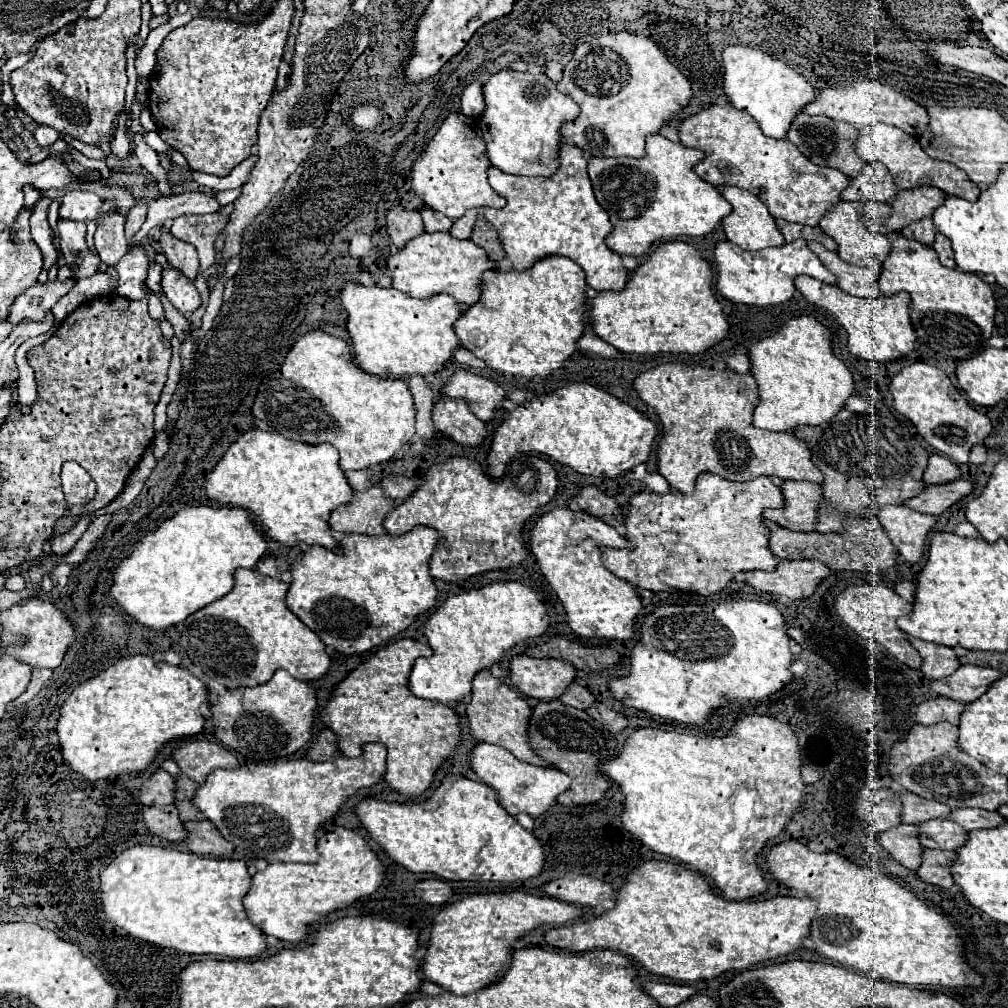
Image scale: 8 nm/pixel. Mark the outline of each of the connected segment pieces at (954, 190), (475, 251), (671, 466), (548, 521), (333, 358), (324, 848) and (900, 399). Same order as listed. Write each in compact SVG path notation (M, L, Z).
M871 124L871 126L863 126L859 128L859 136L855 140L855 152L861 156L861 160L865 162L881 162L889 168L895 184L903 190L903 188L913 188L913 186L937 186L947 194L959 196L959 198L967 198L967 200L977 200L979 196L979 186L973 184L967 174L963 170L959 170L955 164L943 162L943 160L935 160L929 158L923 148L919 146L915 136L909 136L907 132L893 128L889 124Z
M423 232L417 238L409 240L409 244L405 244L403 248L399 248L395 254L389 254L387 258L387 268L391 272L391 286L395 290L401 290L413 298L429 298L431 294L449 294L455 300L459 300L461 304L475 304L475 300L479 300L479 280L481 274L485 272L485 268L495 268L495 264L487 258L485 250L477 248L471 240L457 240L453 238L449 232Z
M667 362L637 376L633 388L659 416L663 436L657 442L657 468L675 490L691 492L695 478L703 470L741 482L761 474L817 484L823 480L823 474L811 462L805 442L789 432L771 432L753 426L751 416L759 396L751 374Z
M553 508L551 512L533 518L529 538L529 552L535 556L543 578L565 606L569 628L585 638L615 638L629 640L635 634L637 616L641 614L641 600L635 586L617 578L601 564L601 546L629 548L623 536L603 520L587 512L569 508Z
M311 330L297 338L281 368L261 382L251 412L289 440L333 444L339 450L339 468L343 472L391 460L393 454L415 434L415 406L407 382L403 378L379 378L363 372L353 362L349 344L321 330Z
M335 828L333 832L323 834L317 840L317 852L319 860L313 864L285 864L285 862L273 862L265 870L257 872L251 878L251 888L243 898L243 906L247 912L247 918L261 928L265 934L275 936L279 940L299 942L305 938L309 924L319 920L321 916L329 914L331 910L339 910L359 898L371 896L379 884L383 882L383 864L375 856L375 852L367 846L367 842L353 830L347 828Z
M913 362L895 374L889 382L889 392L893 396L895 410L913 422L923 440L937 452L949 456L953 462L967 462L973 444L981 444L991 432L991 422L985 414L977 412L963 392L951 384L951 380L935 366L925 362Z

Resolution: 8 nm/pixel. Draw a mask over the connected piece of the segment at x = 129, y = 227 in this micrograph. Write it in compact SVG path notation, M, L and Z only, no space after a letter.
M139 204L137 208L133 208L127 214L127 224L125 224L125 240L127 240L127 244L131 244L131 238L141 230L143 222L145 222L145 204Z

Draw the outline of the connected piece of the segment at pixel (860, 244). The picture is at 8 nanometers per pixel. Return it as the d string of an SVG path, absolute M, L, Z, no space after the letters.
M841 200L841 202L833 204L833 208L827 210L827 214L819 220L819 226L825 234L829 234L837 242L837 256L841 260L845 260L849 264L857 264L857 266L869 266L873 262L883 262L891 248L891 242L887 236L869 232L869 228L865 228L865 220L873 220L873 218L881 218L881 216L883 218L889 216L889 204Z

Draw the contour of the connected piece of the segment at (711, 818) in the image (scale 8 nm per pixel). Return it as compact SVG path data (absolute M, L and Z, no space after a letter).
M737 714L733 720L733 728L727 728L725 732L717 734L681 734L681 732L669 732L669 730L659 730L659 728L635 728L629 730L627 740L623 742L621 752L611 758L605 760L601 764L601 772L605 778L609 778L611 782L615 782L619 786L619 790L625 796L623 802L623 810L621 810L621 828L625 832L631 832L639 842L643 842L645 846L649 846L653 852L665 854L677 862L687 864L691 870L707 876L715 888L719 888L719 892L727 898L727 900L745 900L751 896L757 896L761 892L767 890L767 882L763 880L763 874L755 862L755 854L765 846L765 842L773 836L779 836L785 828L785 824L791 820L791 816L797 812L797 808L801 806L801 796L805 794L803 788L803 780L801 780L801 760L799 760L799 748L797 748L797 738L793 734L793 730L785 724L781 724L777 718L771 716L759 716L759 714Z

